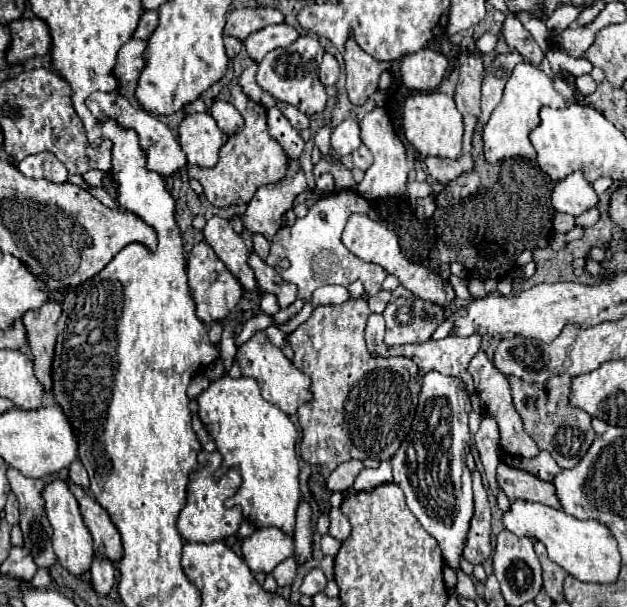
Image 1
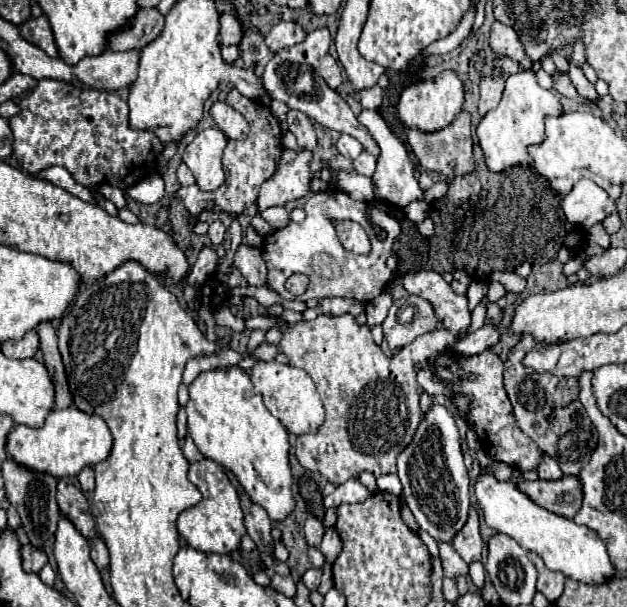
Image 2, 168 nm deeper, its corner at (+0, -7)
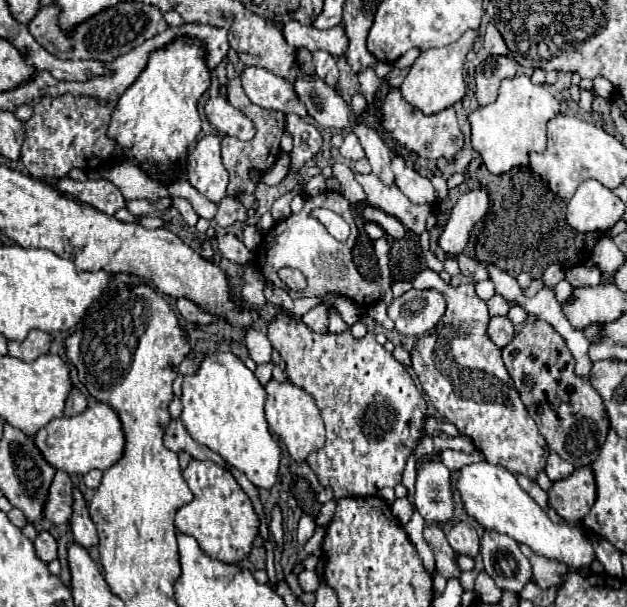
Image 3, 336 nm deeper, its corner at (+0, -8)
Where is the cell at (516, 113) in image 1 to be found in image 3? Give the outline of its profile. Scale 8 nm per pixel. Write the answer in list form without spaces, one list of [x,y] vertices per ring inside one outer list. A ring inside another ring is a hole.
[[[528,76],[502,80],[498,100],[470,114],[472,146],[492,174],[504,174],[514,166],[528,166],[530,152],[546,150],[546,122],[560,112],[560,102],[544,88],[534,86]]]

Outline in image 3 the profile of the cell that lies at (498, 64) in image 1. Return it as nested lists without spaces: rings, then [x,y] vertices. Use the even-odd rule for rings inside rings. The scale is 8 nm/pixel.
[[[490,56],[476,68],[476,98],[480,106],[492,104],[498,98],[500,82],[516,74],[518,64],[508,56]]]

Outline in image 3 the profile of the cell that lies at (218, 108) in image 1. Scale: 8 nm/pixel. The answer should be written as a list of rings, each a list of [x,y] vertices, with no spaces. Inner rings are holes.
[[[222,96],[210,98],[206,102],[206,118],[222,136],[234,136],[240,140],[254,138],[252,120],[244,116],[240,110],[236,110],[234,106],[230,106],[230,102]]]

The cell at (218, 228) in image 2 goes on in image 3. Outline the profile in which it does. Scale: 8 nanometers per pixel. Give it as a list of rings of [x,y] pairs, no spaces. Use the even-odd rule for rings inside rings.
[[[224,198],[220,204],[218,204],[218,214],[216,214],[216,224],[226,228],[230,226],[232,222],[240,221],[246,222],[248,220],[247,212],[244,210],[244,206],[234,200],[234,198]]]

